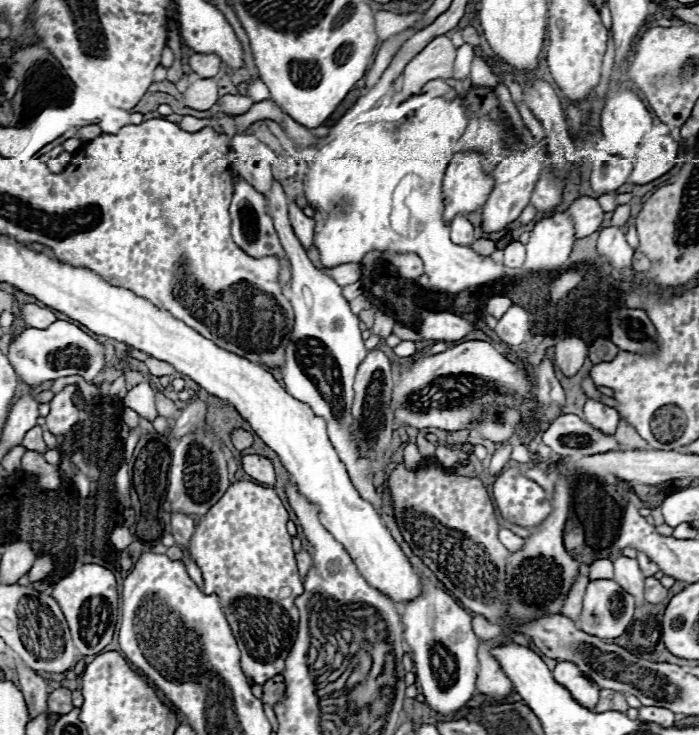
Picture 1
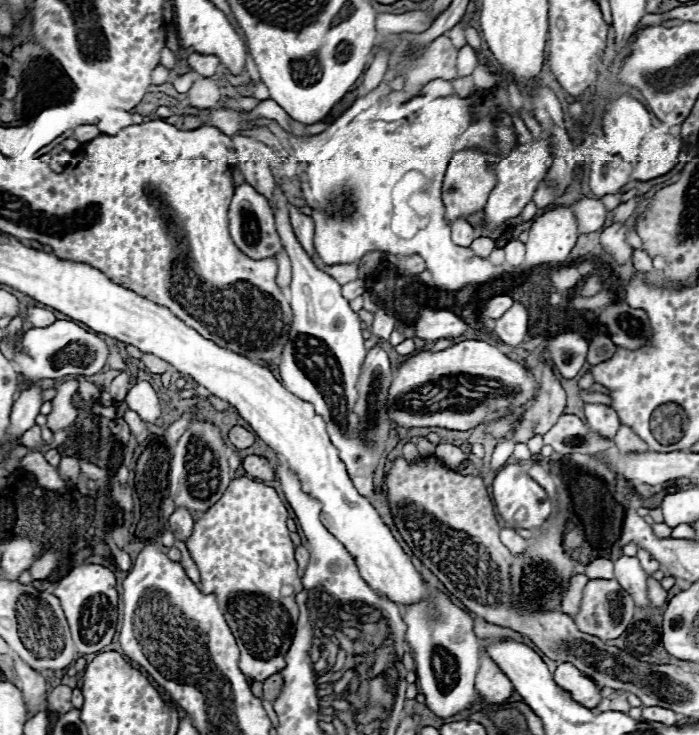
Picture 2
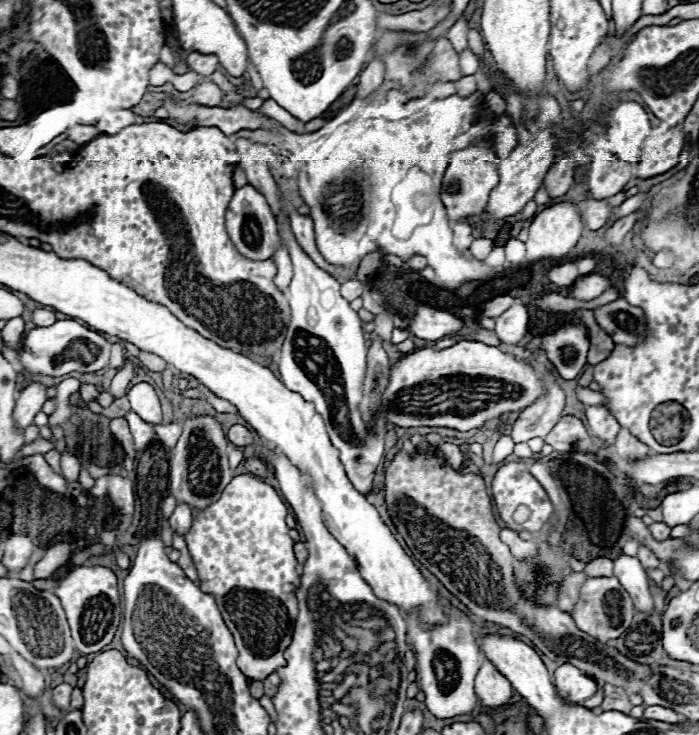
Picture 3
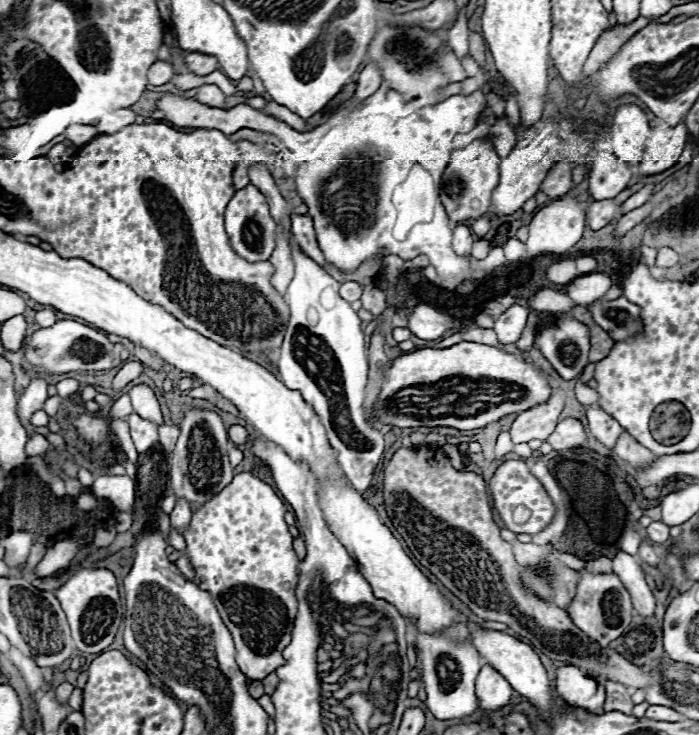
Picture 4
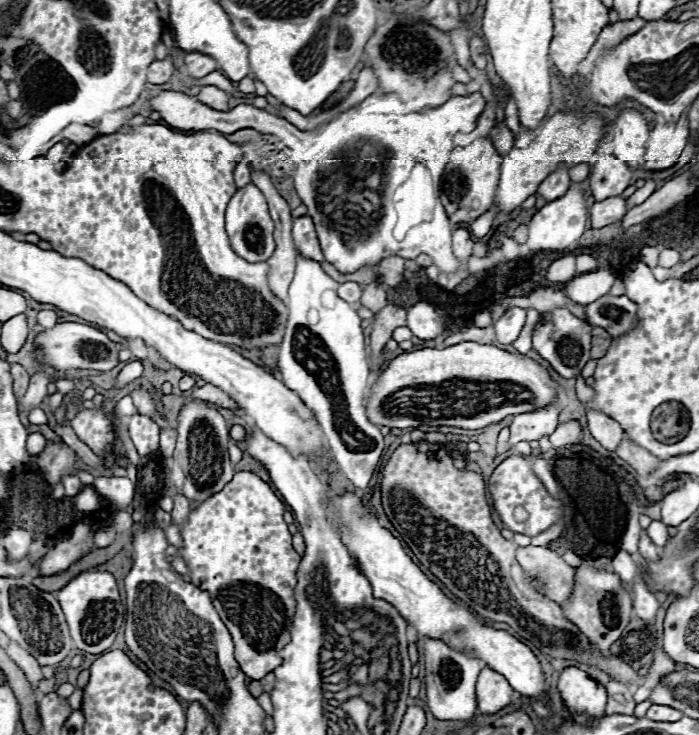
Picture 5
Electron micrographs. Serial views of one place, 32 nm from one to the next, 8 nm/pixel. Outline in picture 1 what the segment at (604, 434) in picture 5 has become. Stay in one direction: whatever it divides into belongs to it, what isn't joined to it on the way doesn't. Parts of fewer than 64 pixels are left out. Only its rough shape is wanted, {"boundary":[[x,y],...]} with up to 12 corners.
{"boundary":[[586,400],[584,420],[604,434],[614,434],[618,412]]}

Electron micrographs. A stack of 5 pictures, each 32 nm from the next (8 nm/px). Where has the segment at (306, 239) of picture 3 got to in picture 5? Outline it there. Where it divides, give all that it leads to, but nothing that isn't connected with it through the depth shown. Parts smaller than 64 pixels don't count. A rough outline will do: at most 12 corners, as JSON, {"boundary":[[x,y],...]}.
{"boundary":[[310,216],[294,218],[292,238],[304,258],[324,260]]}

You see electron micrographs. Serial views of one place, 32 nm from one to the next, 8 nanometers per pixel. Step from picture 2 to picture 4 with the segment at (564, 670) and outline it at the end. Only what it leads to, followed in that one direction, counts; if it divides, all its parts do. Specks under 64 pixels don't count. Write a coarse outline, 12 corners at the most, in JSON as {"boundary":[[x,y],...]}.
{"boundary":[[576,666],[556,670],[556,692],[602,714],[604,686]]}

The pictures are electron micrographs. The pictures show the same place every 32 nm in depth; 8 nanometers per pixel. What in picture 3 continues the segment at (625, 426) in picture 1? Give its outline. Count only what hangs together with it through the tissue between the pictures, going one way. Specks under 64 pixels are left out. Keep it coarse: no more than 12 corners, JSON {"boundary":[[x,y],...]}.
{"boundary":[[630,430],[616,436],[616,452],[622,458],[642,458],[650,448]]}

